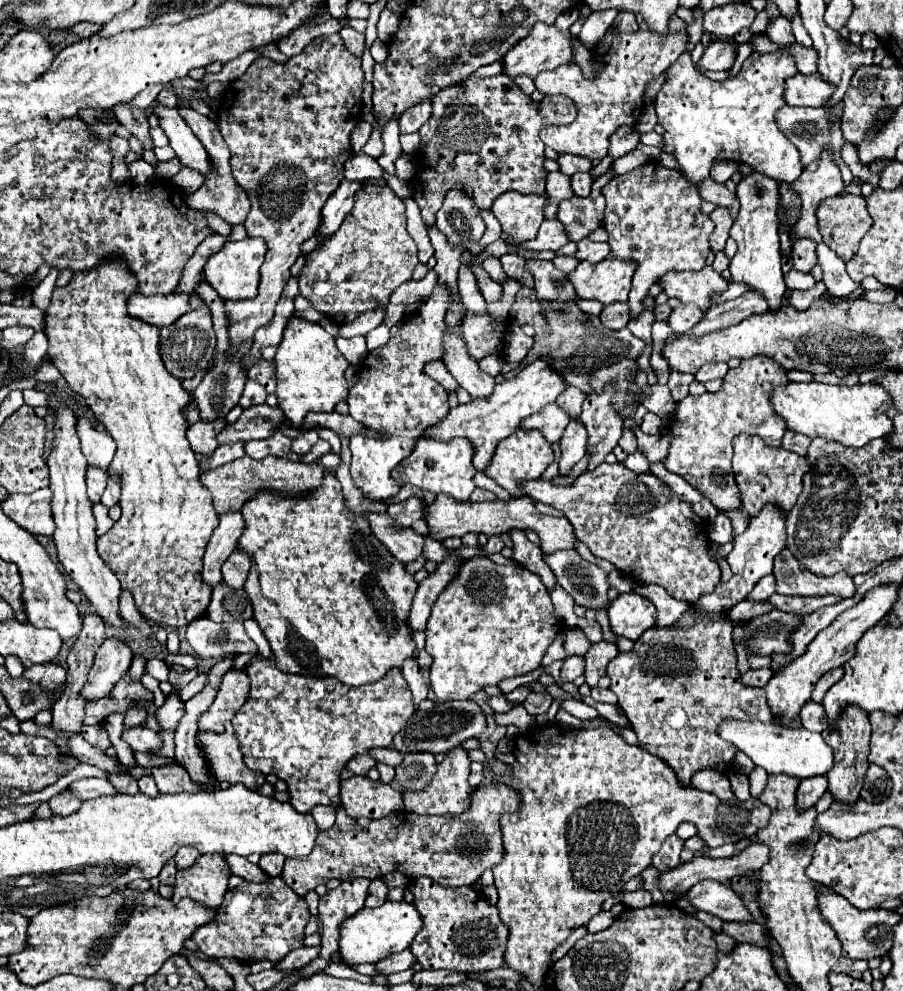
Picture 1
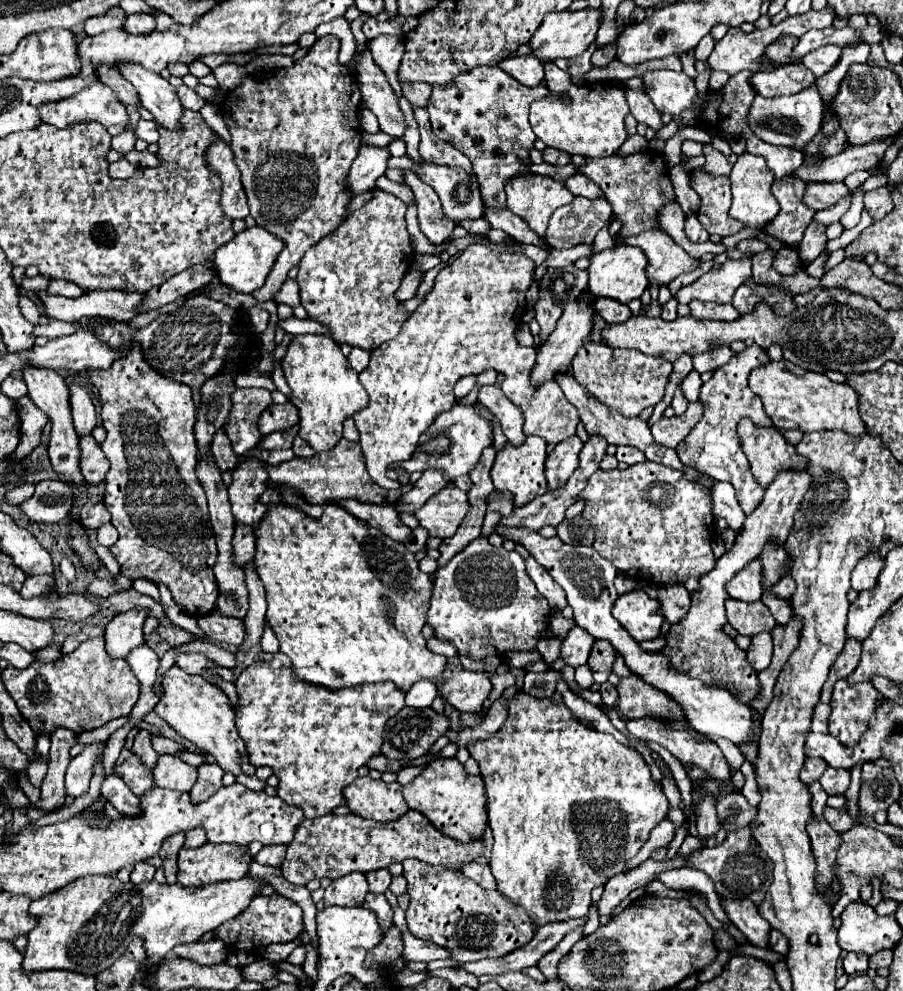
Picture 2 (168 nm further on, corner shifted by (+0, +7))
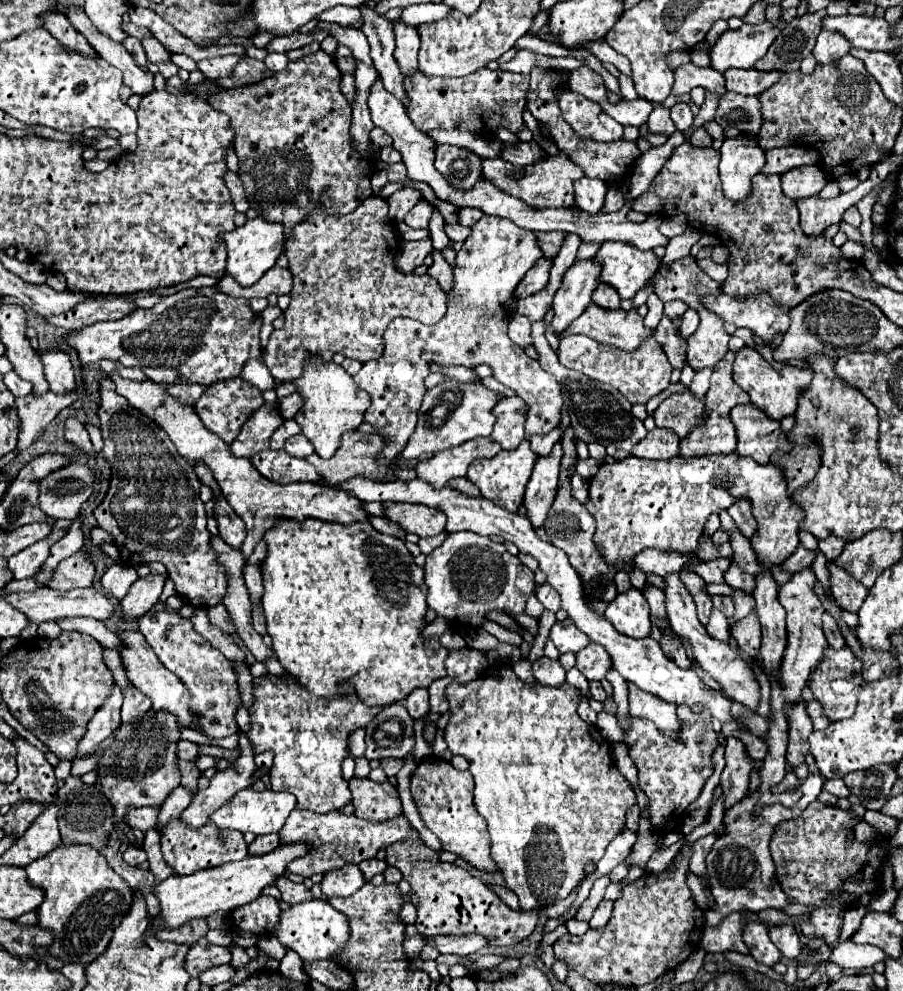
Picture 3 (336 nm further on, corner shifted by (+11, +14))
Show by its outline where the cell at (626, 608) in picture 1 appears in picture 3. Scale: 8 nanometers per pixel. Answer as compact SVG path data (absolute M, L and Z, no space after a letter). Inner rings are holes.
M630 589L626 593L620 593L608 607L604 617L612 623L612 627L634 639L642 639L650 635L652 623L650 623L650 607L642 591Z

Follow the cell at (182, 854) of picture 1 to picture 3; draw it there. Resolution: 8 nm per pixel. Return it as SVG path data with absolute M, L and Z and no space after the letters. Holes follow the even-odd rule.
M248 737L240 739L242 755L226 769L216 771L216 775L210 779L208 789L202 789L194 795L192 803L182 811L182 819L192 825L204 825L208 817L220 809L224 803L228 803L240 789L252 787L252 777L258 771L254 763L254 751L248 743Z

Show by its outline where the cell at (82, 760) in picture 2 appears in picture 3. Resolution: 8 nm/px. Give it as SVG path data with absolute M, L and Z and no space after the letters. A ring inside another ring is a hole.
M114 685L110 697L98 707L92 721L88 723L88 733L78 745L78 755L96 749L106 737L110 737L120 727L120 707L122 707L120 693L122 693L120 687Z

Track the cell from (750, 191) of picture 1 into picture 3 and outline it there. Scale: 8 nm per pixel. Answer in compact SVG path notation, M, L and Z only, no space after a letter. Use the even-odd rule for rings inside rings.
M750 135L724 139L720 147L720 181L730 201L742 201L750 193L750 179L764 167L764 151Z

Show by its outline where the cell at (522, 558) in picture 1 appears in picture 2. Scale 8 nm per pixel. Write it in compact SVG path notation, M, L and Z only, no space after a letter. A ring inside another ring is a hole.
M529 556L525 560L525 564L527 564L527 574L535 582L537 590L549 600L551 608L563 610L567 606L567 600L565 600L565 592L559 588L559 584L555 584L555 580L551 580L551 576L545 572L545 568L541 568L541 564L535 562L533 556Z

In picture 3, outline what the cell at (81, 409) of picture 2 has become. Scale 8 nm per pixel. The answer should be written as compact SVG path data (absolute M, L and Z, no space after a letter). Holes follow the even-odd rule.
M50 349L40 353L44 365L44 377L54 393L64 393L74 387L74 367L68 353L60 349Z

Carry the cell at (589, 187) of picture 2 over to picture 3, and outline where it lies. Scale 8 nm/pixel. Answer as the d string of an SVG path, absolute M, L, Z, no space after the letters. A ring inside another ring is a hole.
M582 177L580 181L576 181L574 191L576 191L576 205L590 213L596 215L600 213L600 209L604 207L604 197L606 197L606 183L600 179L588 179Z

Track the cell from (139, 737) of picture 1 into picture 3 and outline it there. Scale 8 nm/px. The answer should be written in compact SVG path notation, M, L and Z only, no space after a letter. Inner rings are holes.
M180 741L178 743L178 759L182 759L182 761L196 761L198 755L200 755L198 745L194 745L190 741Z

